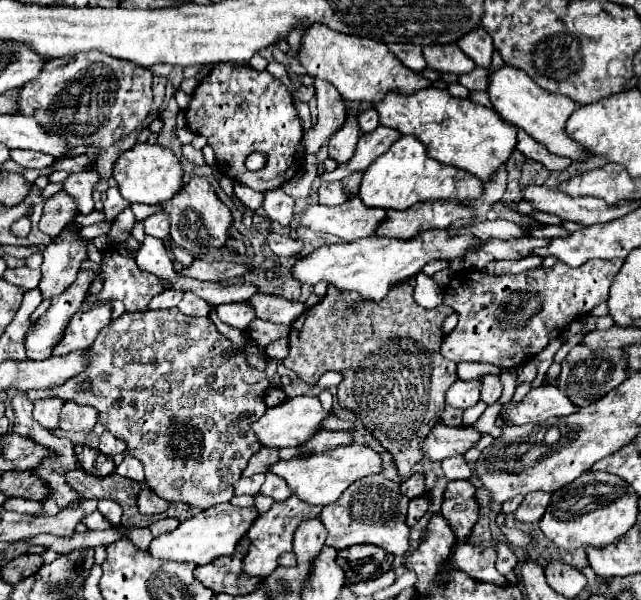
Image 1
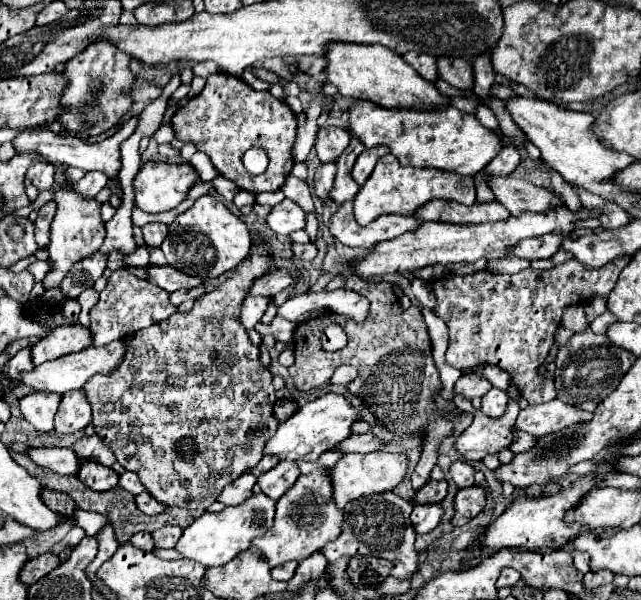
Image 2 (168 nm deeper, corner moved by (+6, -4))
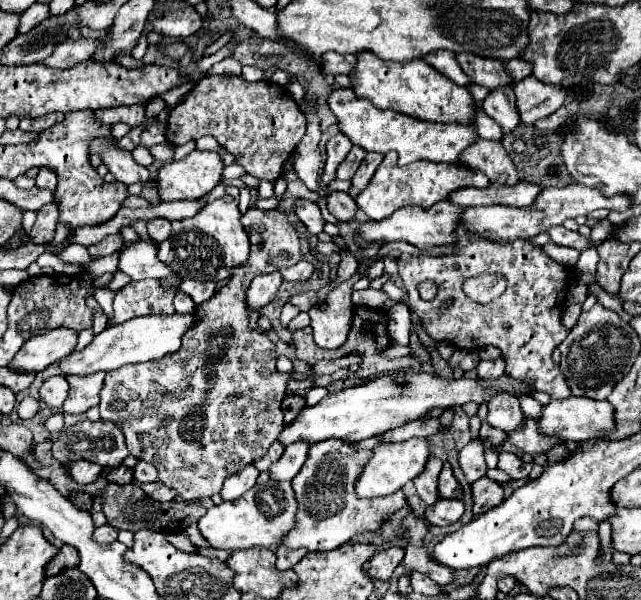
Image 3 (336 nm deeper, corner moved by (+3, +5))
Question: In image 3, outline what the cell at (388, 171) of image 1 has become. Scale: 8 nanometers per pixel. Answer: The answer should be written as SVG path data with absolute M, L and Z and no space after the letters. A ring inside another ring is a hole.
M389 152L385 154L383 162L379 164L375 176L367 184L367 188L355 198L357 206L371 218L371 220L383 220L391 216L397 208L403 206L423 206L429 208L439 200L445 200L451 192L459 188L487 188L489 180L483 176L483 172L471 170L459 162L455 164L437 164L437 162L413 162L409 166L397 166L397 154Z

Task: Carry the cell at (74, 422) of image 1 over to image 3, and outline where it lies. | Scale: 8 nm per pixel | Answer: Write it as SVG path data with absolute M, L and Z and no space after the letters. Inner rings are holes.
M95 372L91 376L69 376L69 396L63 404L63 414L81 416L89 408L99 404L99 390L103 386L105 372Z

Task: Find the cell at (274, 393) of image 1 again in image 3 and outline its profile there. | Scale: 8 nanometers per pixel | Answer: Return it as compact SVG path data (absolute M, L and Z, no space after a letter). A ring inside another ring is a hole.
M287 394L283 400L283 412L285 412L285 424L289 424L291 420L295 420L295 416L299 416L301 408L305 406L305 398L299 394Z

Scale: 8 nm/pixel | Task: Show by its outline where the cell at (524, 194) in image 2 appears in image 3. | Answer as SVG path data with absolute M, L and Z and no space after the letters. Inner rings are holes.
M479 140L463 156L459 158L461 164L483 172L493 184L501 186L515 186L519 182L517 170L511 164L509 154L501 146L501 142L491 142L491 140Z

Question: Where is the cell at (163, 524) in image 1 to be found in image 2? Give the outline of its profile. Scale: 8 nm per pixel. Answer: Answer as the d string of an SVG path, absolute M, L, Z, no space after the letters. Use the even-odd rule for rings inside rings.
M168 525L168 527L160 527L152 533L154 541L158 547L162 549L174 549L176 547L176 541L180 539L182 535L182 529L180 527L174 527L174 525Z

